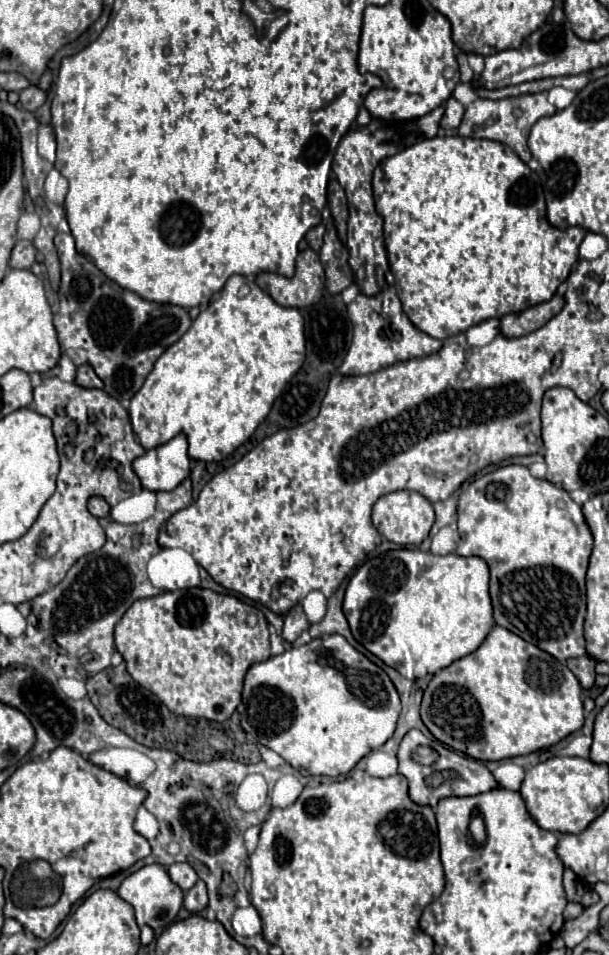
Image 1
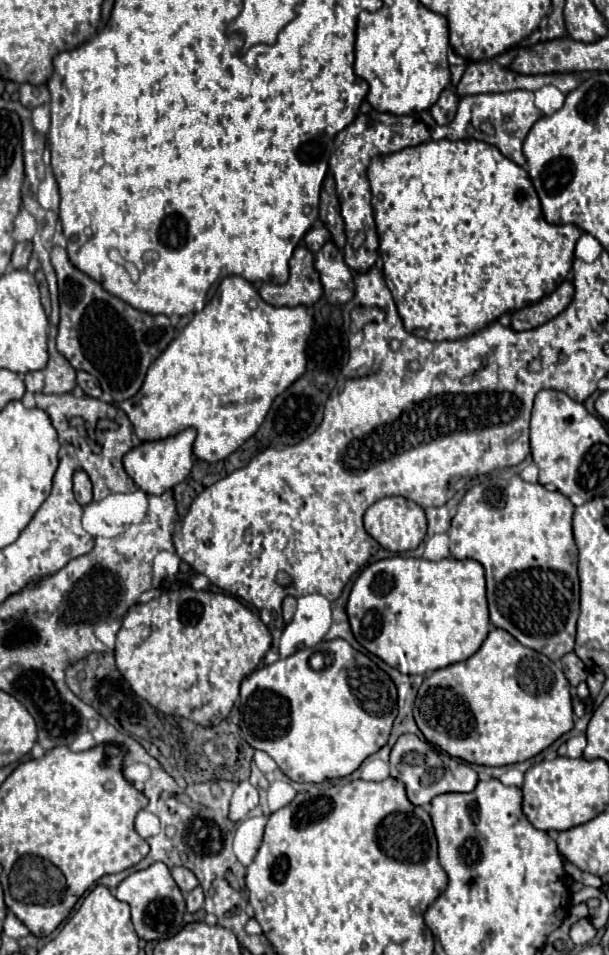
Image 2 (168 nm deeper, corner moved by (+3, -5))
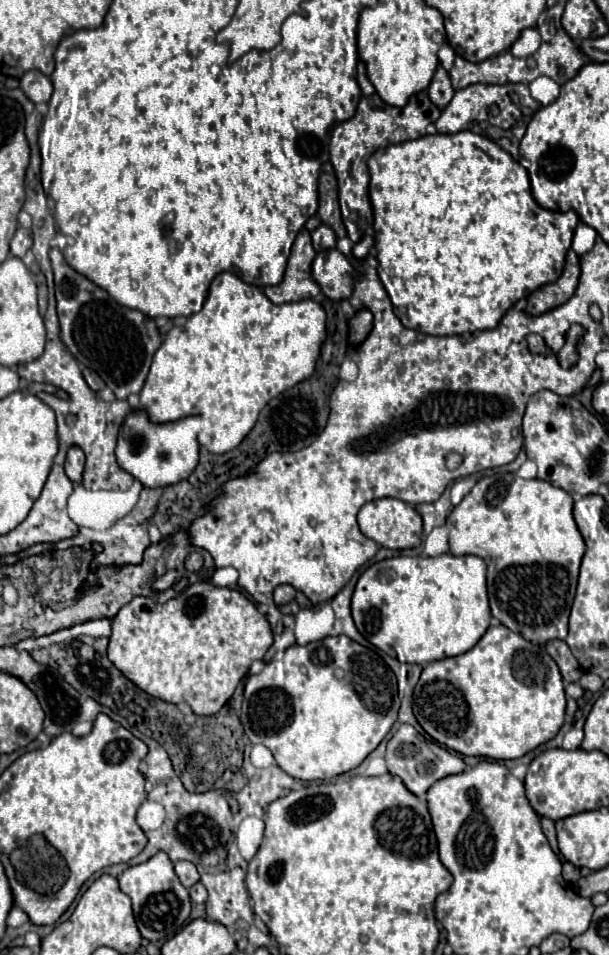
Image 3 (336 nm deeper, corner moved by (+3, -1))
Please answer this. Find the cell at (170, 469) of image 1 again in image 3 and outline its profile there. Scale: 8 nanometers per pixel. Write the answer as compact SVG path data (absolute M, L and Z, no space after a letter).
M130 411L124 419L124 423L120 425L118 431L118 445L116 445L116 459L118 465L128 471L134 479L138 479L144 487L166 487L166 485L174 485L180 483L182 479L186 479L198 465L198 435L200 431L200 417L198 415L190 415L172 423L152 423L146 411Z

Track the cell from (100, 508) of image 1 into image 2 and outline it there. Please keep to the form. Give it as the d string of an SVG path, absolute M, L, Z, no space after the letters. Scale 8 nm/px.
M78 471L74 475L74 495L82 507L92 503L92 483L84 471Z

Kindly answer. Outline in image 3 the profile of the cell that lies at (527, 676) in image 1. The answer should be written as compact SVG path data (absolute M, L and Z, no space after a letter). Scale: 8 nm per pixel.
M504 625L488 627L488 631L470 651L428 663L414 689L414 715L420 727L434 741L462 755L478 755L500 761L518 759L538 745L550 741L564 723L564 711L566 695L558 665L546 651L534 647L522 635Z

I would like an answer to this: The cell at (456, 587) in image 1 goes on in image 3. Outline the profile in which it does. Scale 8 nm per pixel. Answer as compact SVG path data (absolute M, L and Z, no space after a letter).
M476 555L392 557L370 565L352 595L358 631L402 663L430 663L470 651L490 625L486 565Z

